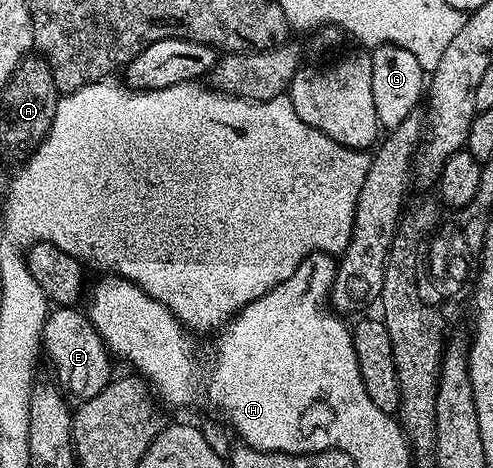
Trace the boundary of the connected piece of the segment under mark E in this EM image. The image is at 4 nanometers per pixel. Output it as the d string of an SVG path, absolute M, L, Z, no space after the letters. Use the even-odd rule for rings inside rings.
M57 307L54 310L54 313L52 310L46 316L45 326L41 332L43 353L49 356L49 361L53 364L53 373L57 376L56 384L70 398L77 397L78 402L83 402L97 395L111 379L111 354L105 348L103 339L95 331L88 316L82 310L80 313L80 308Z

